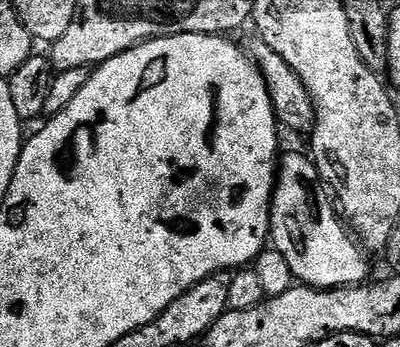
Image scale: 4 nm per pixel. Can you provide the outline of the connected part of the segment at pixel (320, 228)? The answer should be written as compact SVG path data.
M307 153L286 154L279 159L276 187L272 190L271 245L278 252L282 252L282 256L286 256L286 264L290 264L290 272L297 283L314 286L318 290L333 290L335 286L367 283L370 275L368 275L368 262L364 259L365 251L342 221L324 181L320 179L318 168Z

